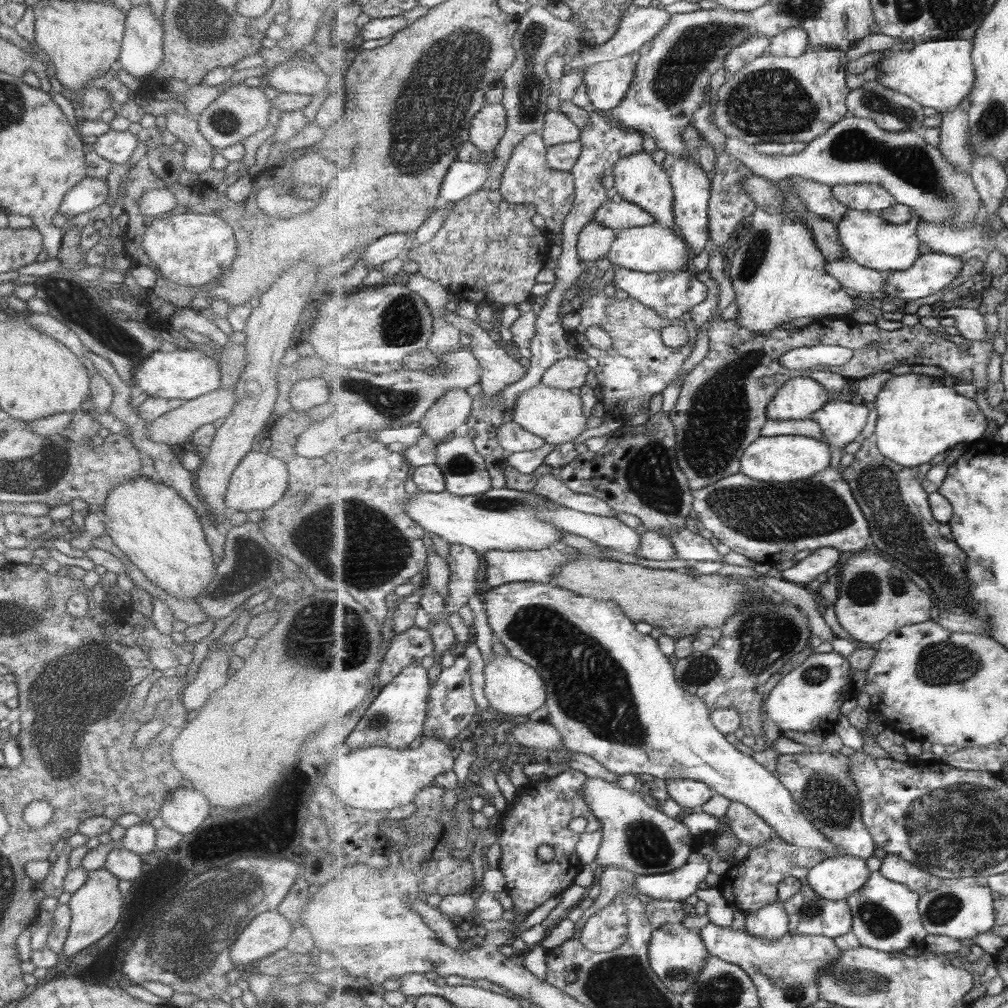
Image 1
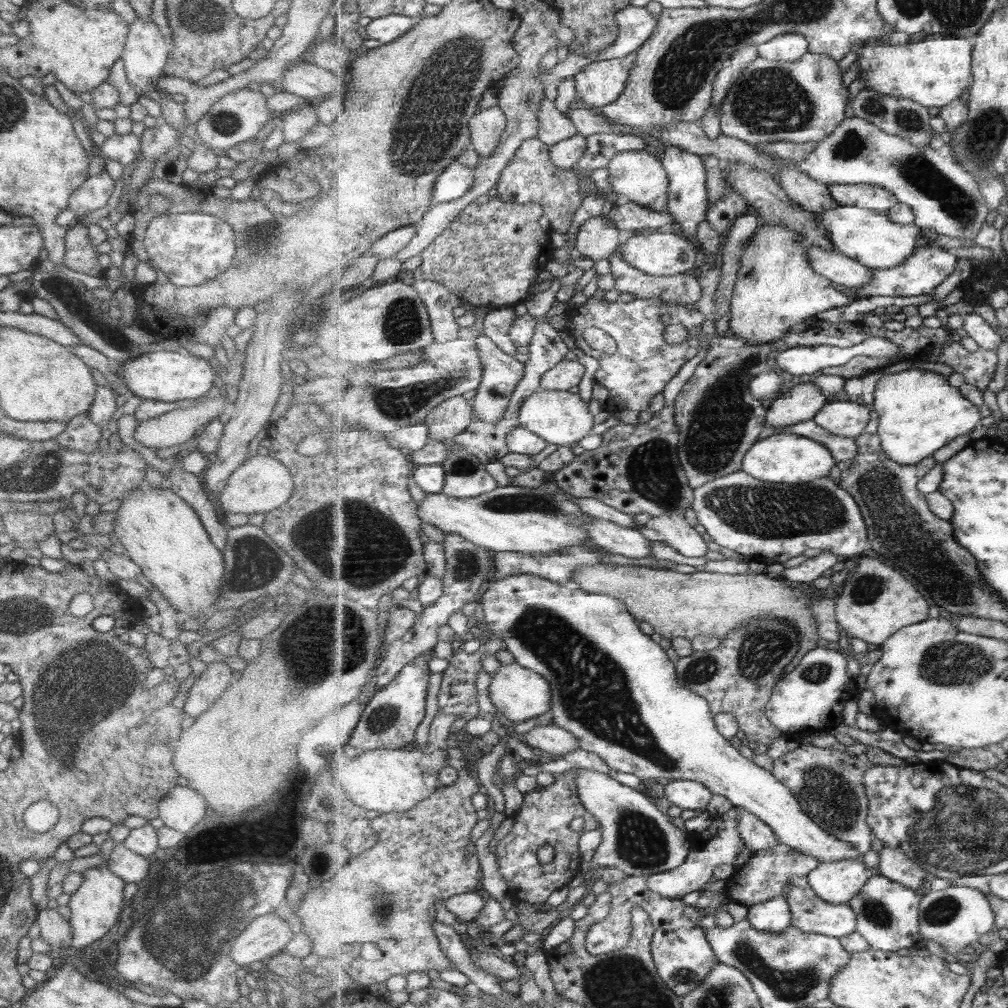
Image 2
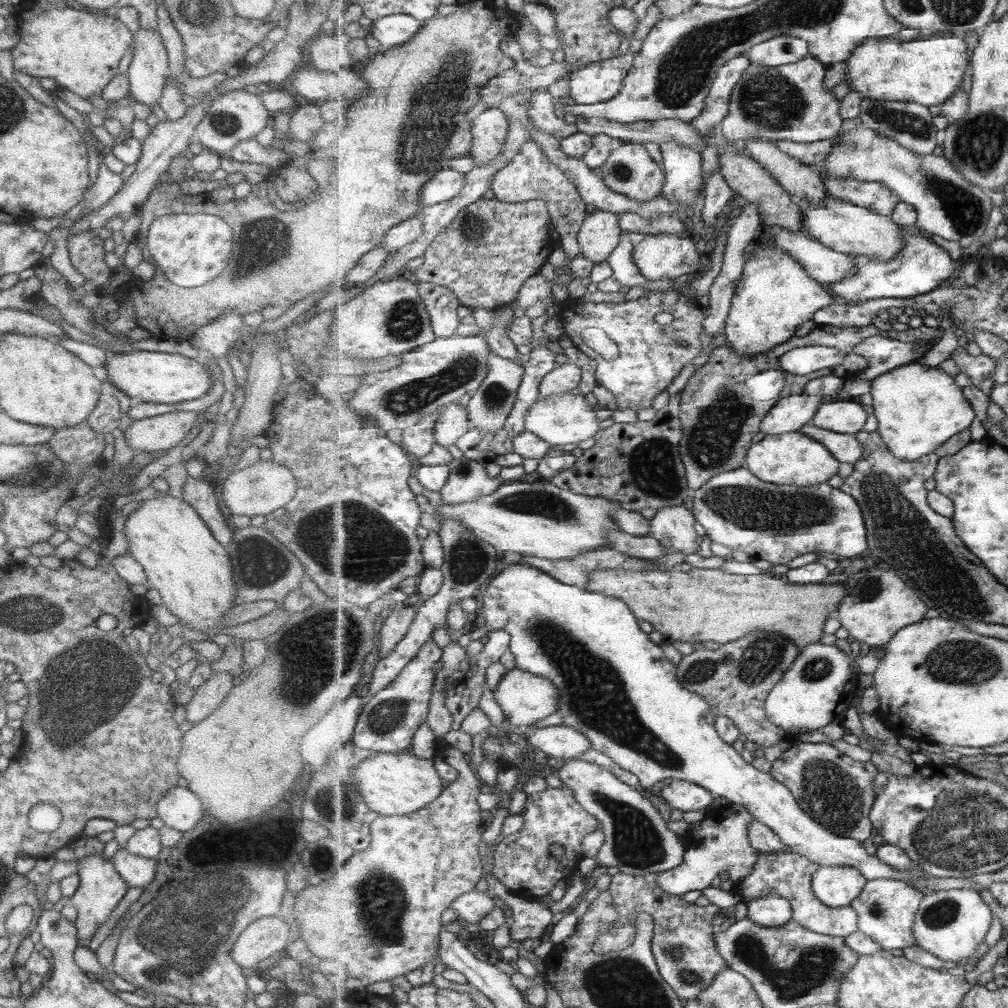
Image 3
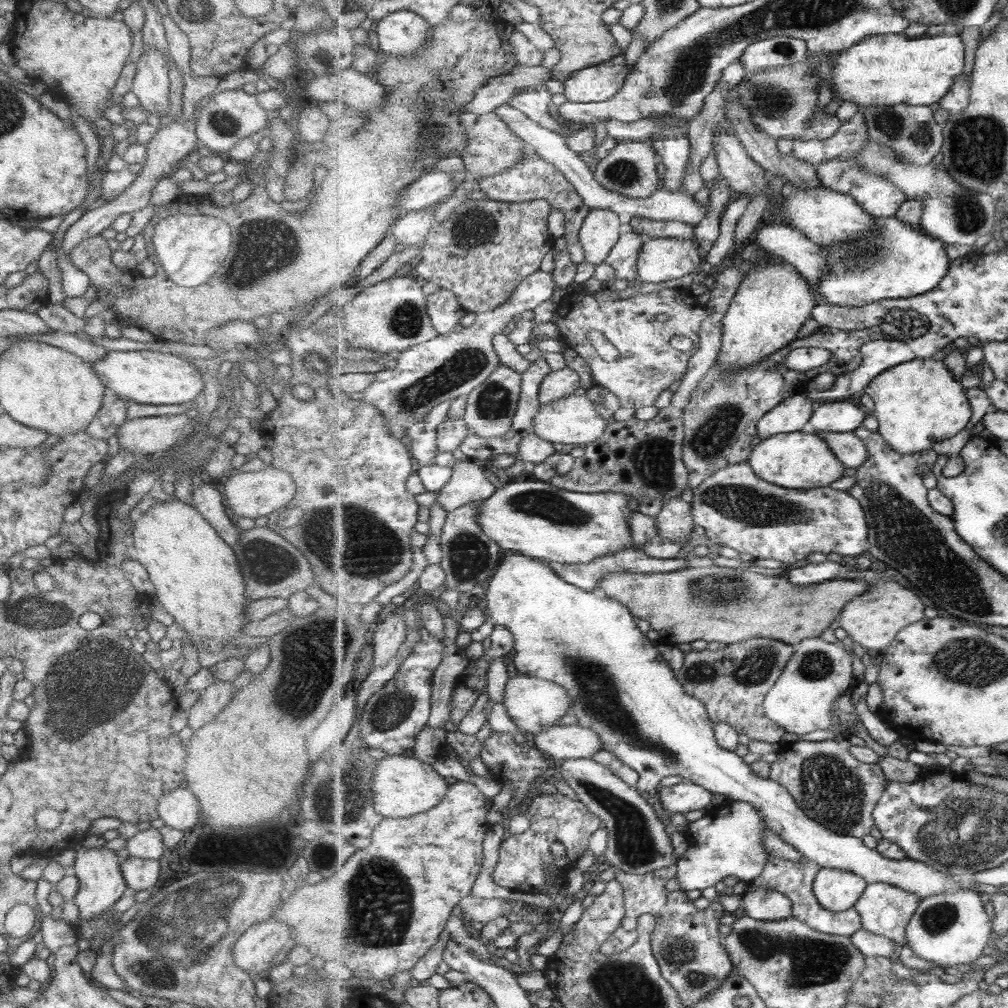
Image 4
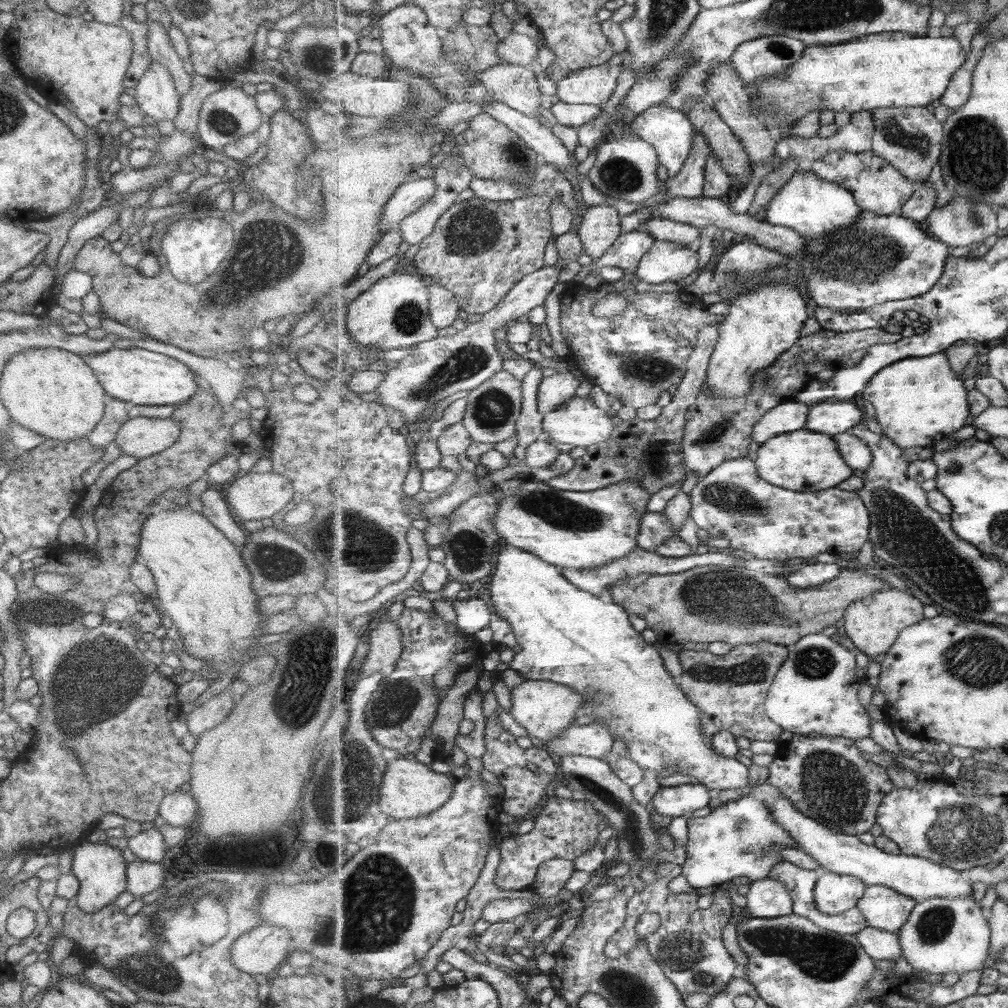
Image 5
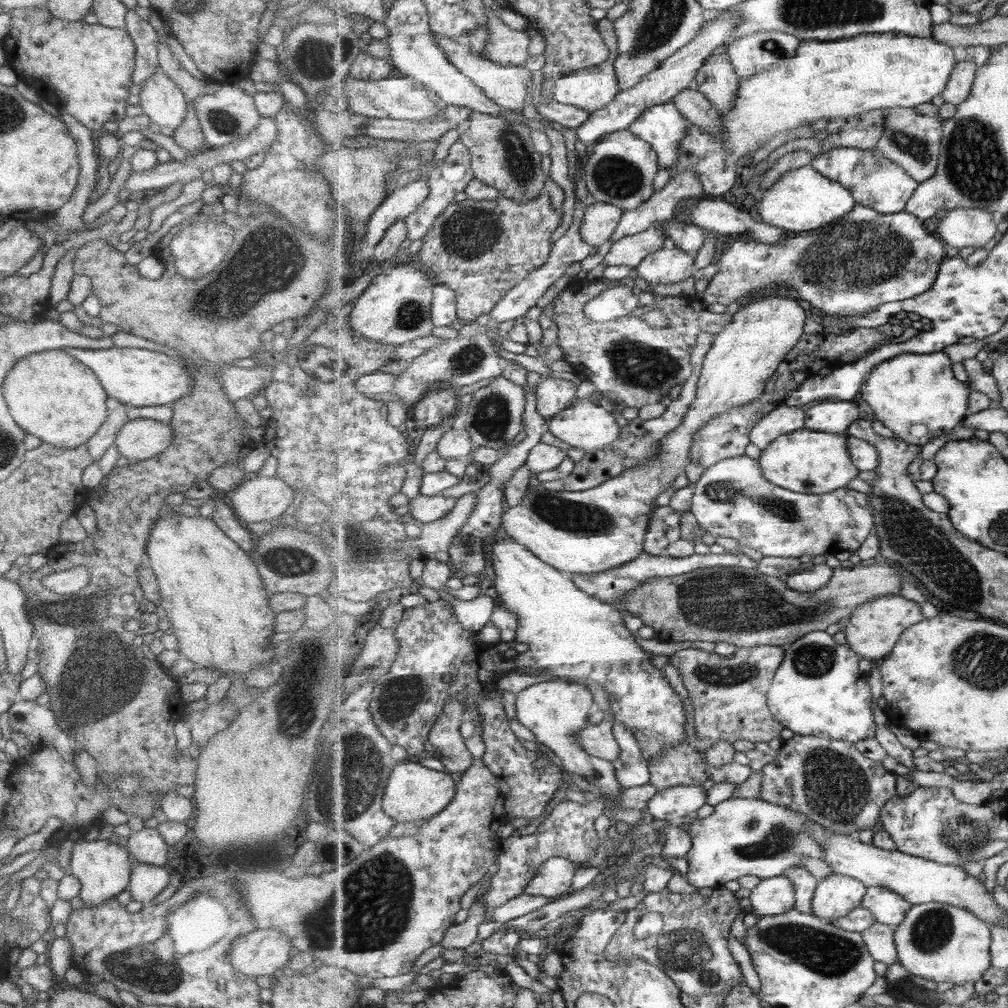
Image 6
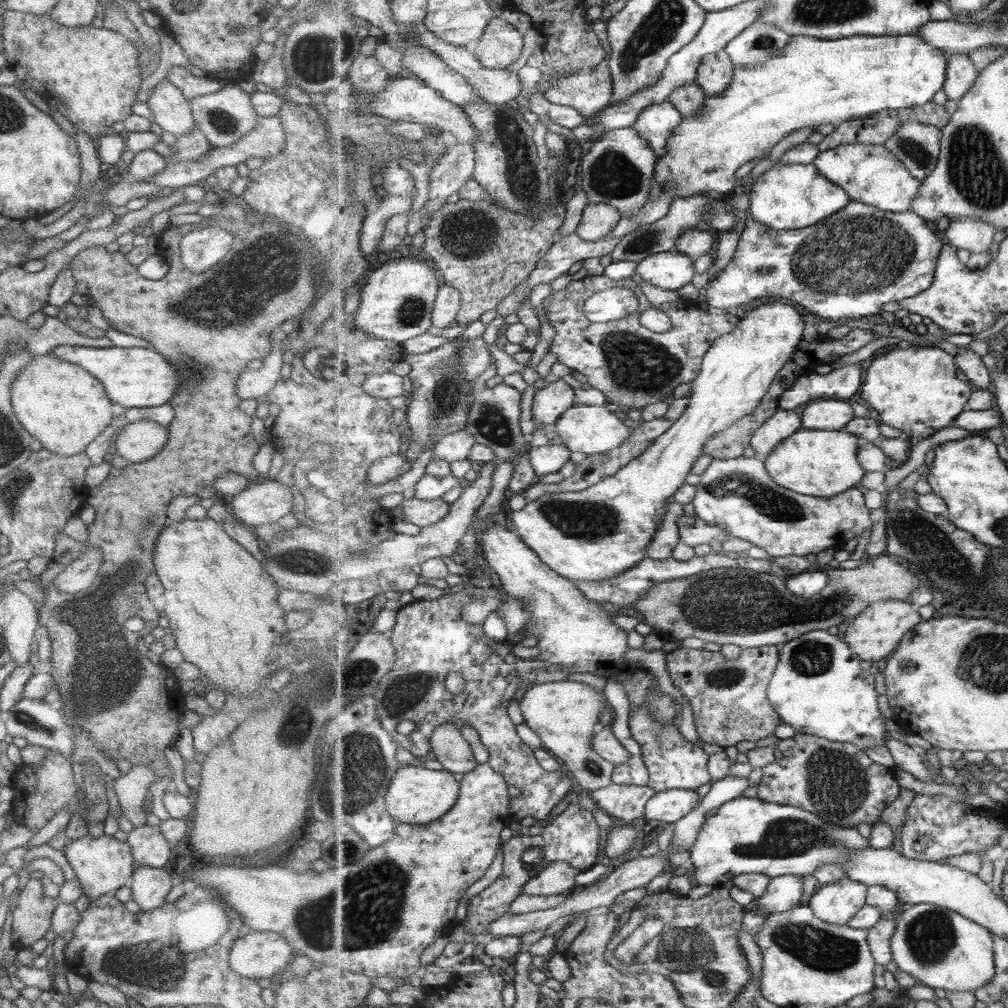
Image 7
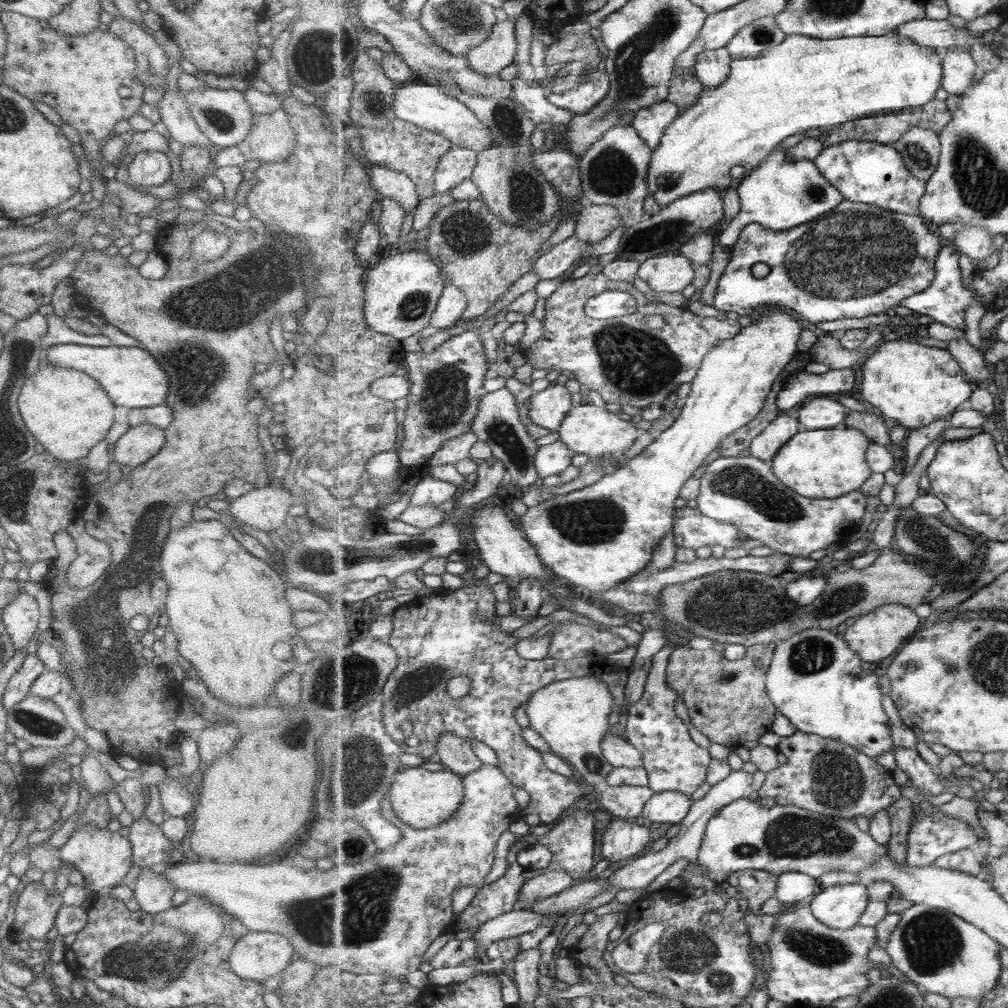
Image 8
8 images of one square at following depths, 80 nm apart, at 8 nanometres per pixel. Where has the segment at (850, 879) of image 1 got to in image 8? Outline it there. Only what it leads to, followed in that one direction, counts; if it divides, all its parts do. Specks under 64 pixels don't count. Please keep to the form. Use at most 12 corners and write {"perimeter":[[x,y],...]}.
{"perimeter":[[863,882],[822,888],[809,901],[831,929],[858,926],[870,904]]}

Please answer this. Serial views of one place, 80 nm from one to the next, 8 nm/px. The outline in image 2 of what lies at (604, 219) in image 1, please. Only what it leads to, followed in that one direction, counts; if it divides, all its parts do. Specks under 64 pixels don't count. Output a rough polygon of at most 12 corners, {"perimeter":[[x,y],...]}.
{"perimeter":[[633,201],[605,216],[619,230],[678,230],[668,210]]}

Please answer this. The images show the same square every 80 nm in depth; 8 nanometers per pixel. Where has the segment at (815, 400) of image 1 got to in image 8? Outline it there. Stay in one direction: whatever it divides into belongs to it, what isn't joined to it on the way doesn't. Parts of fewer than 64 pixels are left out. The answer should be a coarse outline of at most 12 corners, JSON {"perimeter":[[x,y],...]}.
{"perimeter":[[780,415],[759,434],[750,455],[773,463],[799,432],[798,418]]}

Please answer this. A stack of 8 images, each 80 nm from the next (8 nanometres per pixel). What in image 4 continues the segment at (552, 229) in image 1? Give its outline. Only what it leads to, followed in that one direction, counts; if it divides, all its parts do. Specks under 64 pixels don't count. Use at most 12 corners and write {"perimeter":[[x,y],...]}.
{"perimeter":[[532,146],[519,164],[478,180],[491,200],[546,200],[564,213],[570,260],[592,209]]}

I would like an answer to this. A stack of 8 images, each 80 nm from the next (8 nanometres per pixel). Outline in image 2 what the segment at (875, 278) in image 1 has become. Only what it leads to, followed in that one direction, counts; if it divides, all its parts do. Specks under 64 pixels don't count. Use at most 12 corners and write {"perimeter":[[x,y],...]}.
{"perimeter":[[809,244],[815,271],[843,289],[862,287],[871,268],[837,249]]}

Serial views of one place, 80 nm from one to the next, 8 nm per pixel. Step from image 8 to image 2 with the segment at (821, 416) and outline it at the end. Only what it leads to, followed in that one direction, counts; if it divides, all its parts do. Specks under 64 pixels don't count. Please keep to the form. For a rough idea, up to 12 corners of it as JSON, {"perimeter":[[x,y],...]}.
{"perimeter":[[830,399],[815,423],[843,438],[866,433],[873,408]]}

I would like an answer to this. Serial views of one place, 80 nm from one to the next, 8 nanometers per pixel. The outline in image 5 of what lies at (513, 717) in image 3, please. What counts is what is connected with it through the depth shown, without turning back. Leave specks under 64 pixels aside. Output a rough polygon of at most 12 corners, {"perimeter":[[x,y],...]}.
{"perimeter":[[526,679],[510,713],[543,740],[560,736],[585,698],[570,686]]}

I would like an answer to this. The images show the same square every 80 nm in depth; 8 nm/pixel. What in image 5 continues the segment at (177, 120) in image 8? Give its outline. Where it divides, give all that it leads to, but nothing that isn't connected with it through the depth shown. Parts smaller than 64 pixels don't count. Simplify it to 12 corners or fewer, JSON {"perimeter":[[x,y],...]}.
{"perimeter":[[152,60],[133,88],[136,107],[154,122],[172,120],[179,94]]}

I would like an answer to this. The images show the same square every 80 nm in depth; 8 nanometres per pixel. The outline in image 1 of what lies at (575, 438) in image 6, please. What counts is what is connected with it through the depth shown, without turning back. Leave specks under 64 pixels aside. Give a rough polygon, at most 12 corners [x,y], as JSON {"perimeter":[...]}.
{"perimeter":[[541,382],[513,421],[563,445],[587,430],[580,395]]}

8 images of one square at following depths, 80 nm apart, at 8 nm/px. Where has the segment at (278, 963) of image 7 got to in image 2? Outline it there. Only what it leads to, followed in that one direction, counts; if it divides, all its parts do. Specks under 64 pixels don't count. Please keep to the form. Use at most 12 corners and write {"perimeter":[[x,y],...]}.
{"perimeter":[[275,913],[256,917],[228,958],[249,968],[277,955],[292,936]]}

